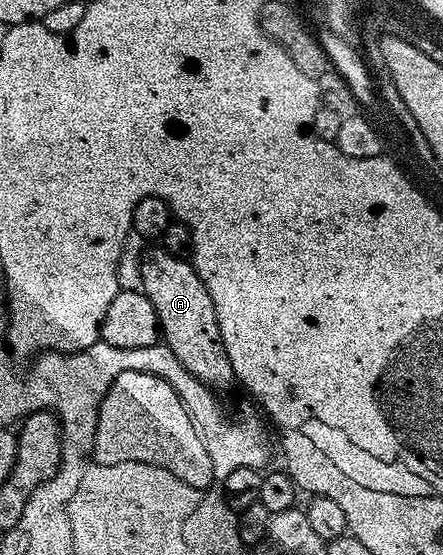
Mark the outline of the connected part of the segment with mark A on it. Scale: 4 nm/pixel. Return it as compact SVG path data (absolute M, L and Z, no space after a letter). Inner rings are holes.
M162 245L148 247L151 248L139 259L139 279L143 282L143 295L157 313L162 342L173 349L173 357L177 357L189 373L197 376L212 391L224 393L236 378L229 353L225 353L221 341L221 329L209 291L186 258L169 253Z

